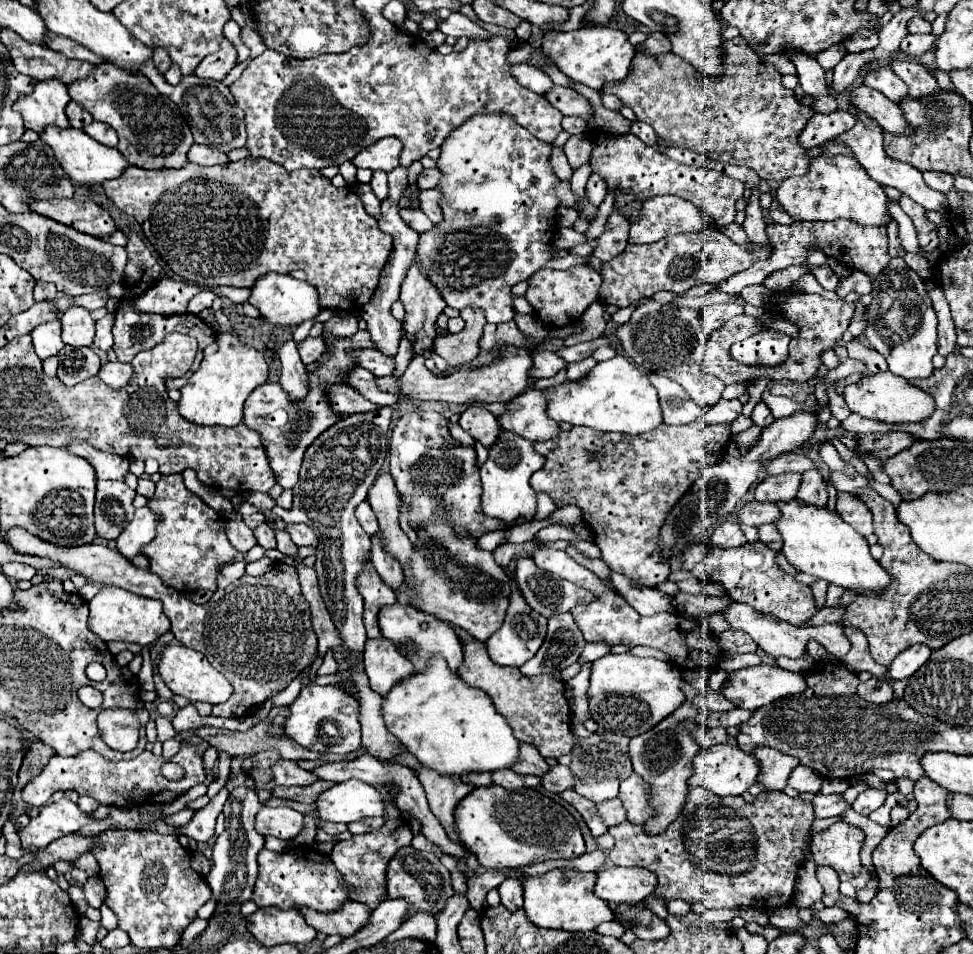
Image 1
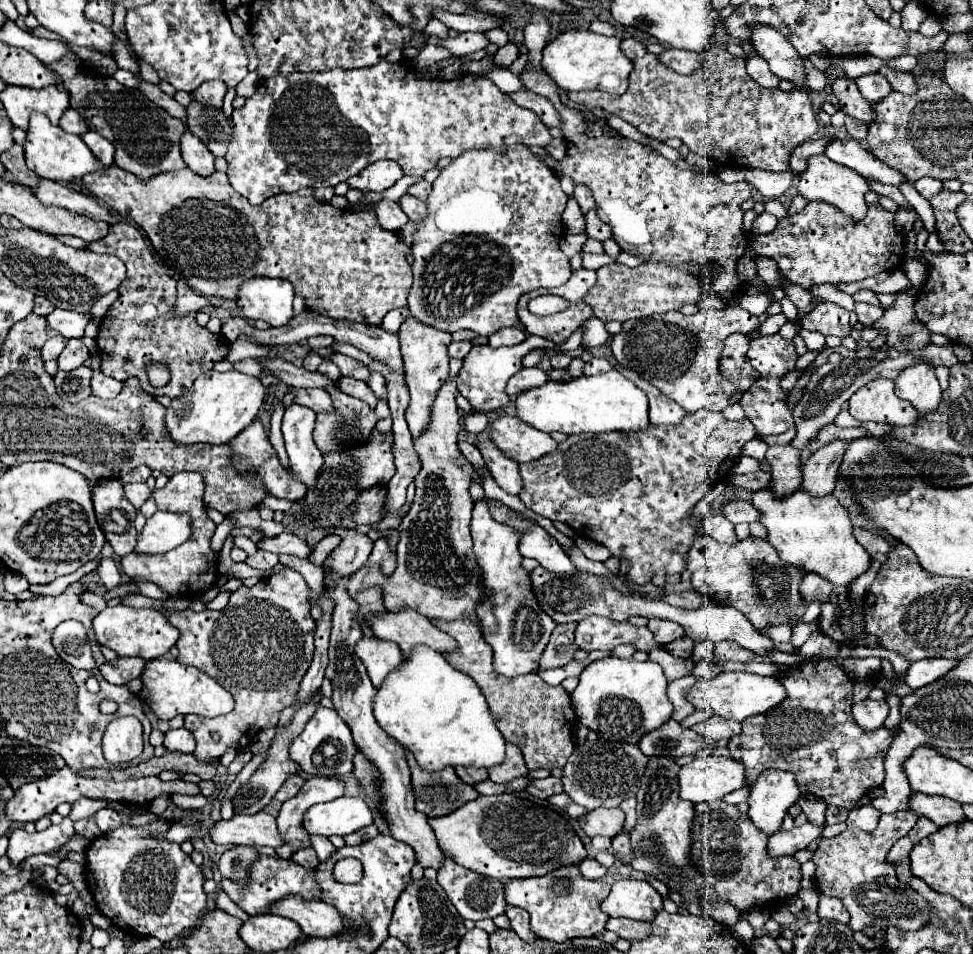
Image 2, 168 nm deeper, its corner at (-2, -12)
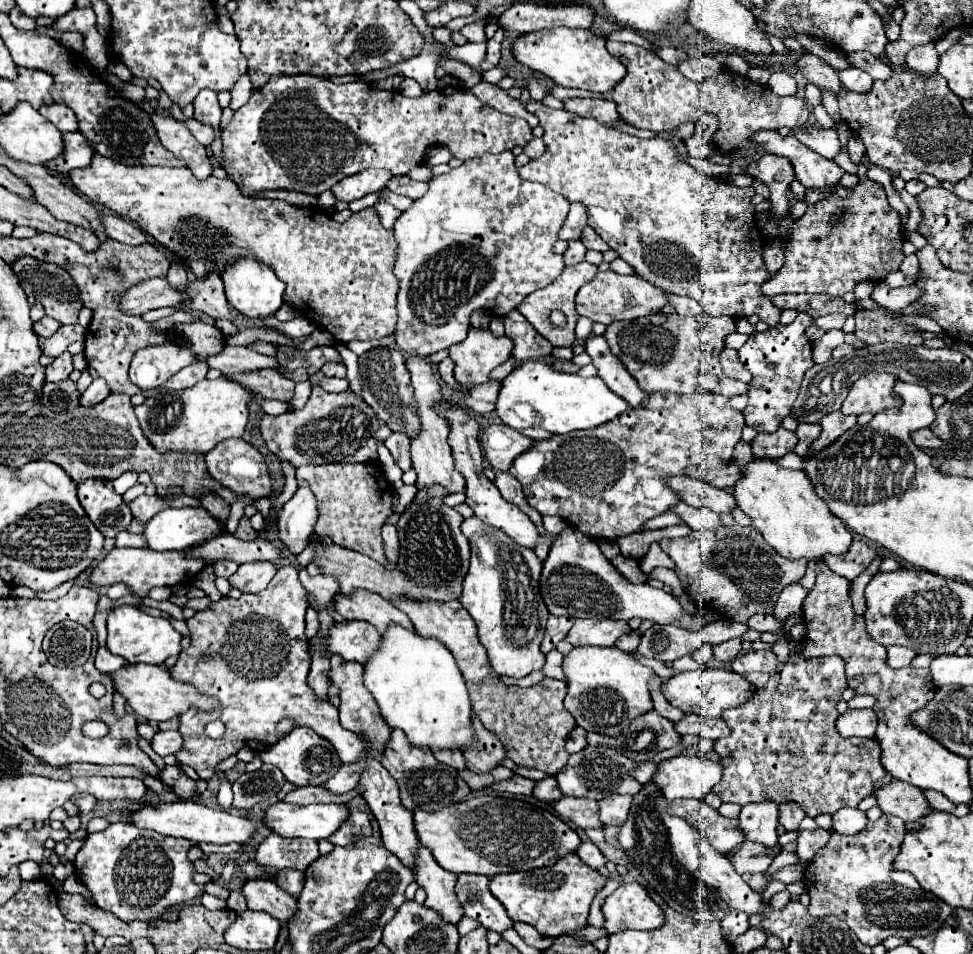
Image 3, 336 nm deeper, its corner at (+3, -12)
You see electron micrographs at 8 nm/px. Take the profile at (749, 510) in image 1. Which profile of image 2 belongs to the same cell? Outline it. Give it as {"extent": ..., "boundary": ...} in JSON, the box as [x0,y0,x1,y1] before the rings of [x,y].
{"extent":[721,500,759,524],"boundary":[[[725,500],[721,504],[721,510],[725,514],[725,518],[733,524],[739,524],[739,522],[757,522],[759,520],[759,512],[755,510],[755,506],[747,500]]]}

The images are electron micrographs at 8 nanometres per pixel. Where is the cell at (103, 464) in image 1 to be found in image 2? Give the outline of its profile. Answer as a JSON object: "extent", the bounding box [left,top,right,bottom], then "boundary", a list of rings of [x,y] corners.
{"extent":[125,484,151,508],"boundary":[[[125,484],[125,496],[135,508],[141,508],[141,504],[151,498],[151,490],[147,488],[147,484]]]}

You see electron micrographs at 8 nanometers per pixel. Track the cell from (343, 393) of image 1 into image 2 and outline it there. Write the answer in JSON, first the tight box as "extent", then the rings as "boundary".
{"extent":[289,388,331,412],"boundary":[[[289,388],[295,402],[311,408],[313,412],[331,412],[331,398],[321,388]]]}

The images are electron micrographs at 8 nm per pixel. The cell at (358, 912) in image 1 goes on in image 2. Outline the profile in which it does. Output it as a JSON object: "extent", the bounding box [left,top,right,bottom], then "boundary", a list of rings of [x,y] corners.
{"extent":[271,896,343,936],"boundary":[[[285,896],[271,904],[271,914],[289,918],[299,924],[305,936],[335,936],[343,930],[343,920],[331,904],[305,900],[301,896]]]}

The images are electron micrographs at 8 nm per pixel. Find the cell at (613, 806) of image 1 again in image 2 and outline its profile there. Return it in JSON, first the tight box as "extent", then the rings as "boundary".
{"extent":[579,808,623,838],"boundary":[[[595,808],[581,816],[579,824],[589,838],[597,834],[613,838],[623,830],[623,812],[619,808]]]}

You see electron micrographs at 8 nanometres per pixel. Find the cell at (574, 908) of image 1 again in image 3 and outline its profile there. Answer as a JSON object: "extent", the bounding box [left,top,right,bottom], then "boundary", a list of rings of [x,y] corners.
{"extent":[490,854,606,938],"boundary":[[[566,854],[550,868],[496,874],[490,880],[490,892],[504,904],[512,920],[526,922],[534,926],[542,936],[556,938],[560,934],[572,934],[588,926],[588,908],[598,890],[606,886],[606,882],[606,876],[588,868],[576,854]]]}

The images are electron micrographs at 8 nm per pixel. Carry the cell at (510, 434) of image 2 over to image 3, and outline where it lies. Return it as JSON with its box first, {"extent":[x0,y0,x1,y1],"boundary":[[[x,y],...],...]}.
{"extent":[480,424,534,470],"boundary":[[[492,424],[484,428],[480,436],[480,446],[494,470],[508,470],[516,456],[534,446],[534,440],[520,434],[518,430],[512,430],[506,424]]]}

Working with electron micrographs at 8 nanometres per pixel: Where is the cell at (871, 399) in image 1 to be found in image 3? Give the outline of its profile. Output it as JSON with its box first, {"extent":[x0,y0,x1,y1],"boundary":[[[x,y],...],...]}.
{"extent":[842,374,902,414],"boundary":[[[866,374],[856,380],[842,404],[844,414],[878,414],[886,408],[898,408],[902,402],[892,396],[892,386],[896,378],[892,374]]]}

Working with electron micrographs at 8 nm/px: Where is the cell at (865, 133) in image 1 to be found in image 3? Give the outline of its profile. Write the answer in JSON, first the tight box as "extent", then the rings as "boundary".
{"extent":[794,128,842,158],"boundary":[[[798,128],[796,134],[794,134],[802,144],[808,144],[810,150],[818,152],[820,156],[824,158],[834,158],[840,150],[842,150],[842,144],[838,140],[838,134],[836,130],[824,130],[824,128]]]}

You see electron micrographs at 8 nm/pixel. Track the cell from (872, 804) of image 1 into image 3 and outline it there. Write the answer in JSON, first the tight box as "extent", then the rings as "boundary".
{"extent":[832,808,868,834],"boundary":[[[842,808],[836,814],[832,814],[832,828],[838,834],[858,834],[862,828],[866,828],[868,818],[858,808]]]}

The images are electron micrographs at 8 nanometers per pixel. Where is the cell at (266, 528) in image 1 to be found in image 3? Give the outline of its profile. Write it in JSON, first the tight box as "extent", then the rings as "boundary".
{"extent":[228,562,276,592],"boundary":[[[246,562],[228,580],[242,592],[260,592],[274,578],[276,566],[272,562]]]}

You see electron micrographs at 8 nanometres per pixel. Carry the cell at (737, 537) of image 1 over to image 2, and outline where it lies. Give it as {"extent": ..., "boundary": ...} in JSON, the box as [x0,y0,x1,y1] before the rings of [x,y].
{"extent":[703,514,737,544],"boundary":[[[707,514],[703,518],[703,530],[705,530],[705,534],[709,534],[713,540],[717,540],[721,544],[735,544],[737,542],[733,524],[723,514]]]}

